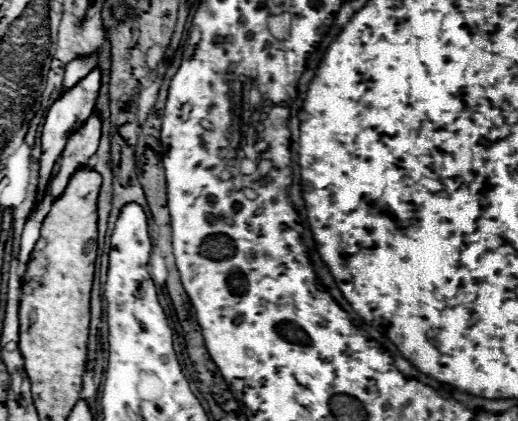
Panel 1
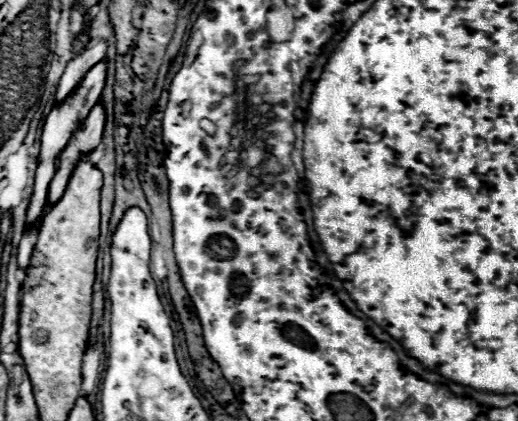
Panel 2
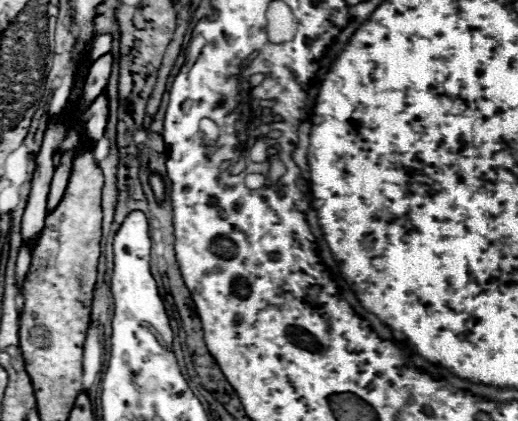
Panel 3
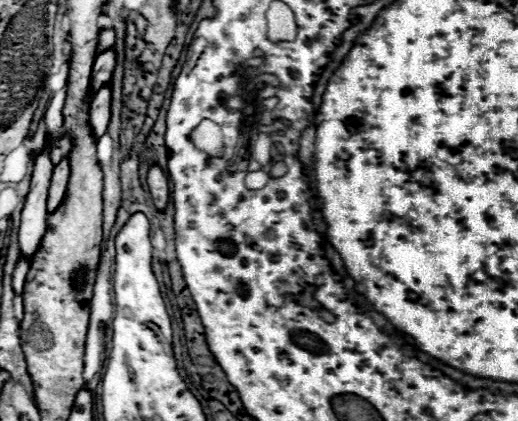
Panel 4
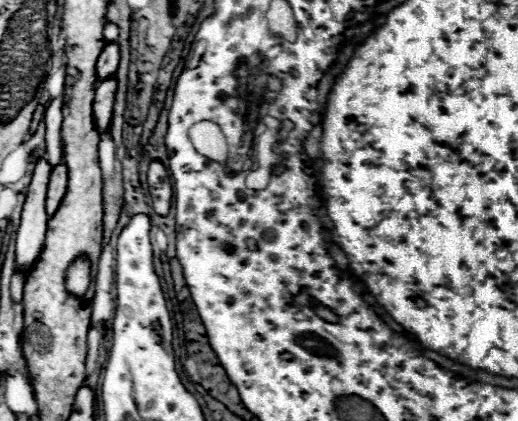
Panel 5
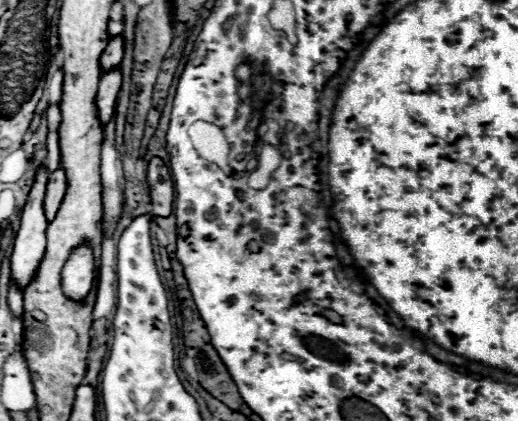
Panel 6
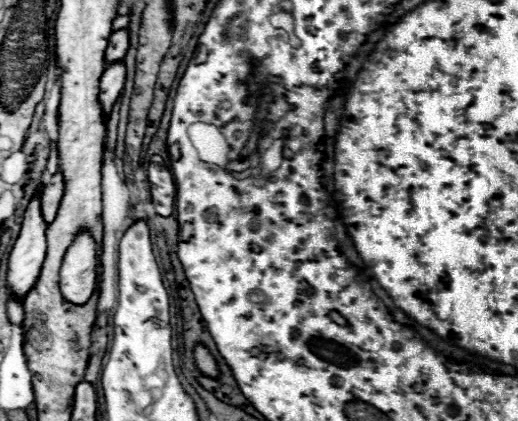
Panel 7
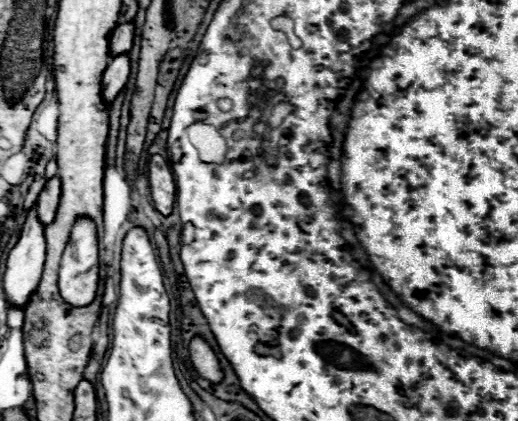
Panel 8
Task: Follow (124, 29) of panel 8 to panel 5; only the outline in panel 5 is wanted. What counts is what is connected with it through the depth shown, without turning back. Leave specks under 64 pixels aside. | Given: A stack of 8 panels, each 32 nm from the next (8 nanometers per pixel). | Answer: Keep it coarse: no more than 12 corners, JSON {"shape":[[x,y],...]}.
{"shape":[[108,44],[96,62],[96,84],[118,68],[118,44]]}

